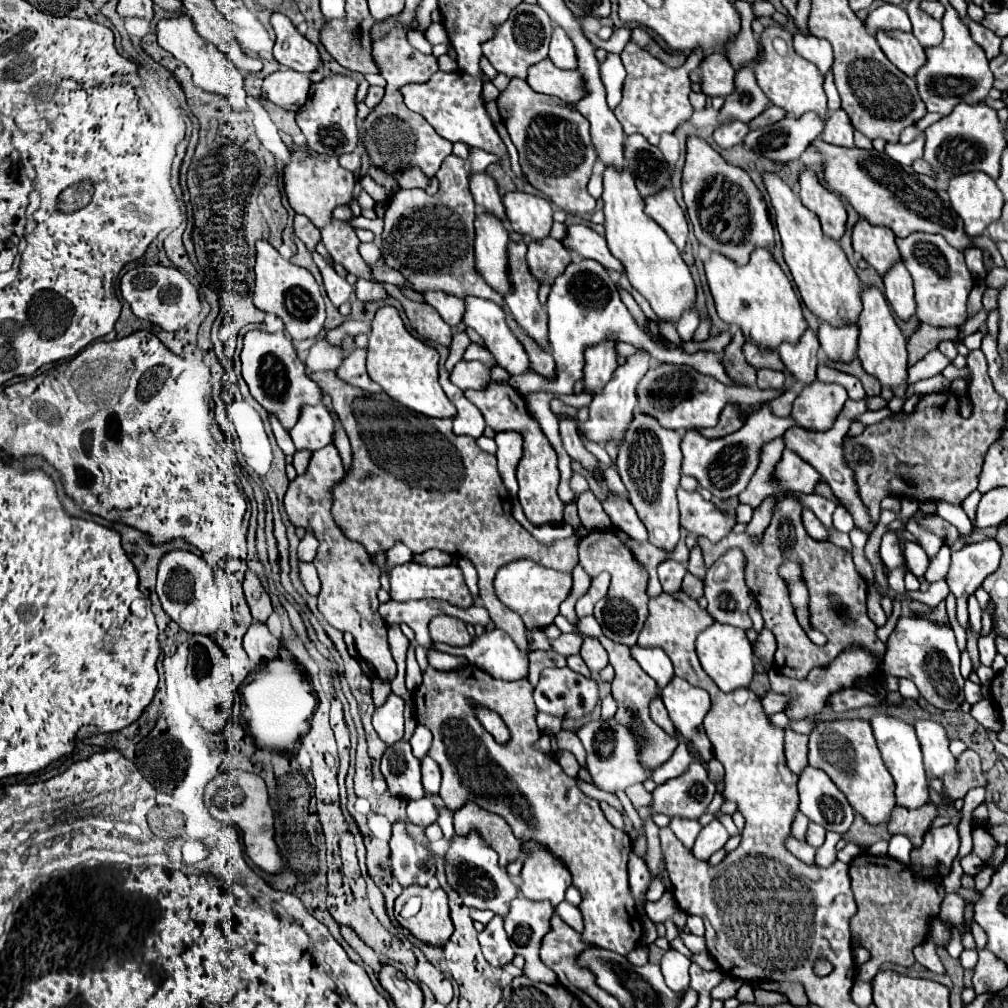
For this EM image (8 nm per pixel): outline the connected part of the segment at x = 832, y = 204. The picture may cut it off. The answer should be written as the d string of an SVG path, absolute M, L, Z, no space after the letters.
M802 169L800 175L800 199L802 203L814 211L822 223L822 229L828 237L840 241L846 229L846 207L836 193L822 187L816 173Z

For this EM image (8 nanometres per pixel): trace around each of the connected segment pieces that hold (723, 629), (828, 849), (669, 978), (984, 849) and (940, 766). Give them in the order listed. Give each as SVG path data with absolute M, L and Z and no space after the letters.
M714 623L708 629L704 629L698 639L696 639L696 653L698 659L702 663L702 669L714 679L714 683L722 689L722 691L734 691L740 687L748 687L754 675L754 655L752 655L752 645L746 637L746 633L738 627L732 625L722 625L722 623Z
M827 831L824 845L816 851L816 865L820 867L830 867L836 861L836 843L840 835L836 832Z
M672 949L666 951L664 957L662 957L660 969L662 969L664 981L678 997L682 997L688 989L688 981L690 981L688 967L690 967L690 959L686 955L672 951Z
M974 827L972 829L972 837L974 837L974 853L982 857L982 861L988 861L994 847L998 845L994 841L994 837L986 831L986 827Z
M916 719L914 729L924 753L924 767L928 779L944 777L954 771L956 757L948 749L948 733L940 721L934 719Z

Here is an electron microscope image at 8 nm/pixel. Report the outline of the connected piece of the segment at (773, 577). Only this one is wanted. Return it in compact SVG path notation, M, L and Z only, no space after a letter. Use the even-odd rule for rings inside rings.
M782 437L772 439L766 445L762 445L760 465L756 469L756 475L752 475L746 491L742 495L738 495L738 501L744 505L750 505L752 509L756 509L766 497L776 497L776 505L772 509L772 521L770 521L768 529L764 531L762 547L752 547L752 541L748 535L728 535L718 543L702 541L700 549L704 555L706 567L710 567L730 547L742 549L742 553L746 557L746 585L760 605L762 617L766 621L766 629L770 629L778 639L778 649L774 655L776 669L786 677L804 679L810 669L826 667L846 647L860 645L860 647L872 651L874 655L882 657L886 651L886 645L876 637L876 627L866 613L868 585L866 585L864 577L858 575L858 571L854 569L850 551L840 549L834 543L818 543L818 541L810 539L810 535L806 535L806 529L802 525L804 505L792 493L788 493L786 487L772 483L774 469L782 457L782 451L784 451ZM782 561L798 561L804 569L804 581L810 589L810 621L812 621L814 629L822 631L828 637L828 643L824 647L818 647L808 639L808 635L804 633L804 629L800 627L800 623L794 615L788 587L778 575L778 567ZM840 609L846 609L846 617L842 613L838 613Z

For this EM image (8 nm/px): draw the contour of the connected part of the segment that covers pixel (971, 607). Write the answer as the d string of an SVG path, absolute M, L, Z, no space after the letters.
M974 594L968 599L968 612L972 631L980 634L982 628L982 611Z

